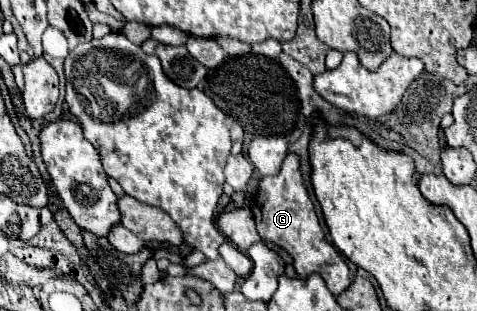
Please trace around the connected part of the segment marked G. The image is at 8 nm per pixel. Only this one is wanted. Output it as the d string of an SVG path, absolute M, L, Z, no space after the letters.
M288 153L282 169L274 177L264 177L258 187L258 195L252 203L252 215L256 219L258 233L264 241L272 241L282 247L292 259L298 277L308 277L310 273L320 273L328 291L332 295L340 295L350 285L350 271L346 261L338 255L338 251L326 241L324 231L318 223L318 215L314 203L306 191L302 173L300 173L300 157L296 153Z

